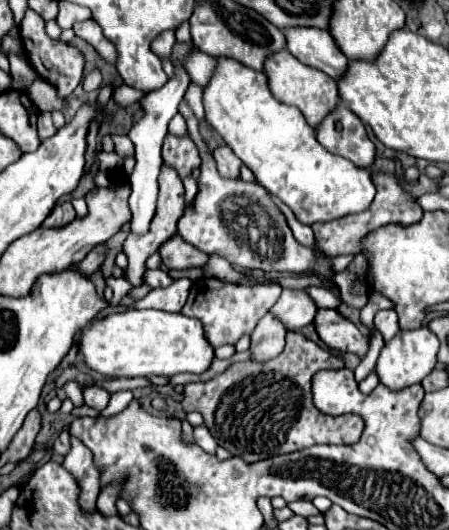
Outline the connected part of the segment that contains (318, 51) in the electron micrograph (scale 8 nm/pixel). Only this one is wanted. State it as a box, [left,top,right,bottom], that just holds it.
[285,27,349,81]

